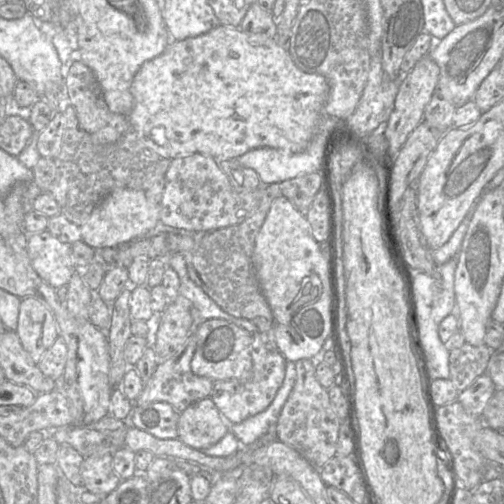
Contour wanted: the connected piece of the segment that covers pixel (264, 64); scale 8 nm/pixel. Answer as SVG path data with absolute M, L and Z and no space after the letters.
M220 24L208 32L189 37L183 40L171 40L166 49L157 57L142 64L134 76L131 93L134 104L127 116L131 129L140 139L159 155L173 159L200 153L214 158L217 161L237 159L251 149L260 147L272 147L285 149L292 153L302 152L312 139L317 123L321 118L323 106L329 93L329 85L326 78L317 73L307 73L301 70L292 60L289 51L277 37L265 43L253 43L248 36L237 26Z

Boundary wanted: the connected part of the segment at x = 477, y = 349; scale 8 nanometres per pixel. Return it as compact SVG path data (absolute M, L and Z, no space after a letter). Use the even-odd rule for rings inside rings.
M468 343L449 351L449 379L459 392L485 373L493 351L485 344L473 346Z

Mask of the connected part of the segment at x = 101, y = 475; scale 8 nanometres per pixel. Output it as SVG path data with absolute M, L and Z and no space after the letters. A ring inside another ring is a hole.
M112 454L85 458L80 473L83 481L82 490L98 496L107 496L122 481L113 469Z

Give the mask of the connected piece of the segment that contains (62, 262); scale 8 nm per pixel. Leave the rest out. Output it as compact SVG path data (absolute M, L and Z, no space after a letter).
M47 229L28 235L27 251L35 272L54 289L67 285L77 271L71 244L61 242Z

